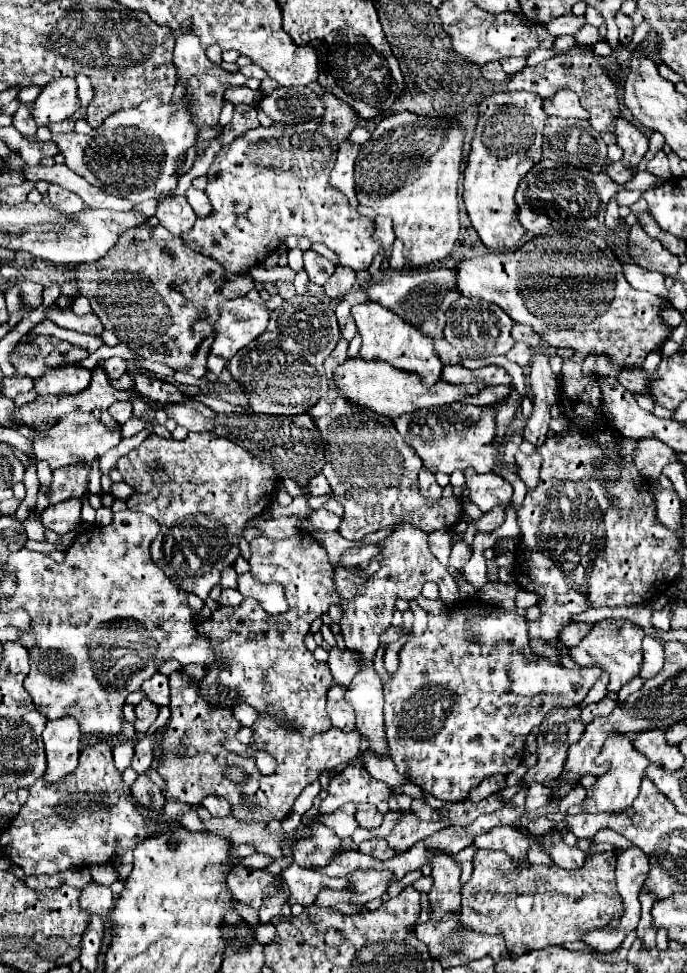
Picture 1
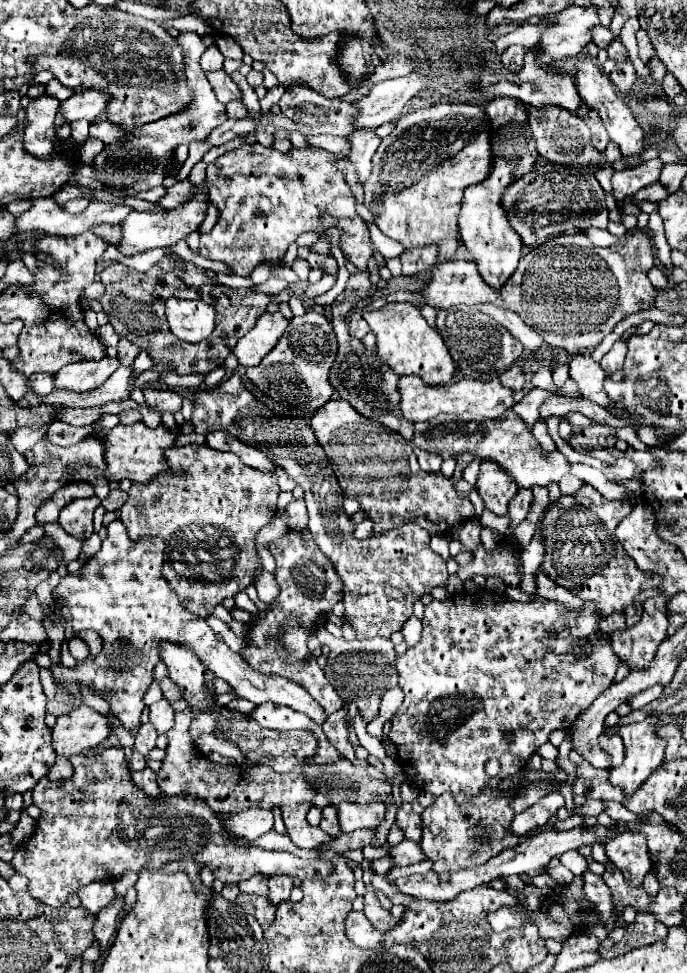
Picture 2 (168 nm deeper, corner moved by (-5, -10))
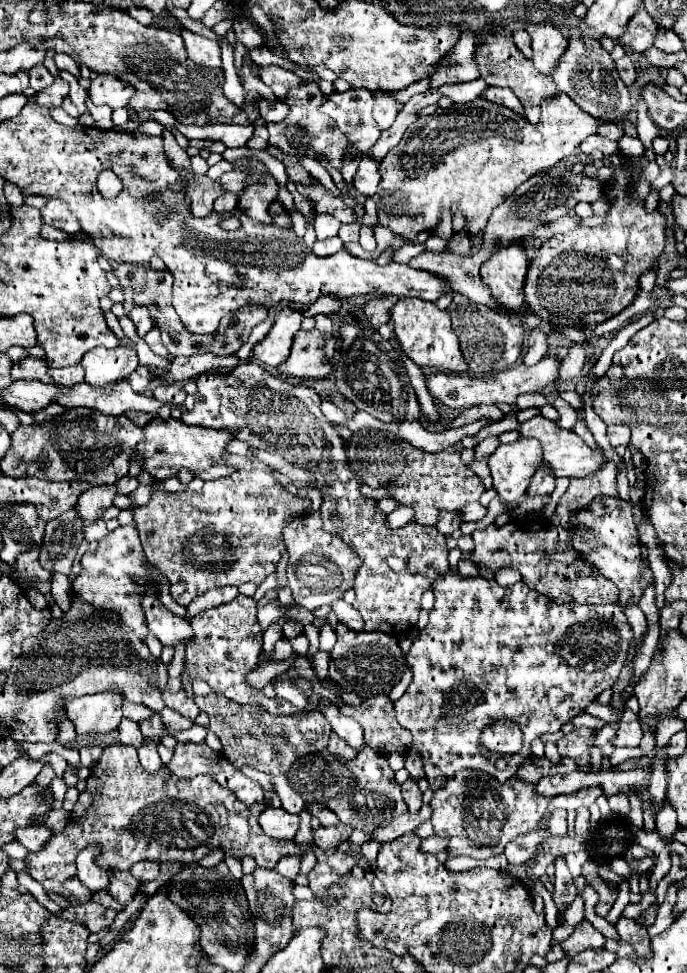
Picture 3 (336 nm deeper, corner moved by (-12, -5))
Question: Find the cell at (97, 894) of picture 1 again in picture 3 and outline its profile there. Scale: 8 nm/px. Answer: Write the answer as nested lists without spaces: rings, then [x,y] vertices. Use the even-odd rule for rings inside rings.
[[[91,844],[87,848],[83,848],[77,856],[77,872],[79,872],[79,880],[83,882],[83,886],[87,886],[91,892],[97,890],[105,890],[107,882],[109,882],[109,874],[105,868],[99,868],[95,864],[95,858],[101,854],[99,844]]]

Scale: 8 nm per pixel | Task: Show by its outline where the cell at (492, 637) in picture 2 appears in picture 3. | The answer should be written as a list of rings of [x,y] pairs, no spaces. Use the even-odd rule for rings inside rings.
[[[449,568],[445,574],[441,574],[435,582],[433,582],[433,592],[435,592],[435,606],[433,610],[429,612],[429,624],[421,630],[421,636],[413,642],[411,650],[407,652],[407,662],[413,670],[413,682],[409,684],[409,688],[405,690],[405,694],[395,702],[395,712],[397,712],[397,722],[407,728],[411,734],[413,734],[413,748],[417,748],[421,754],[423,754],[423,766],[425,766],[425,776],[429,780],[429,788],[435,792],[439,790],[439,786],[443,786],[443,782],[447,778],[451,778],[457,770],[465,770],[465,768],[471,768],[471,770],[483,770],[491,776],[495,776],[495,780],[499,782],[505,782],[509,780],[511,776],[515,776],[517,772],[517,766],[519,764],[507,764],[505,770],[497,770],[495,768],[495,760],[493,754],[489,754],[481,744],[479,744],[479,734],[485,726],[501,720],[501,718],[507,718],[507,720],[513,720],[517,722],[519,726],[523,726],[523,732],[527,732],[527,748],[529,744],[539,738],[541,734],[551,734],[551,732],[557,732],[563,724],[571,722],[573,716],[581,714],[595,698],[597,694],[601,694],[603,690],[611,688],[615,682],[617,682],[617,676],[621,672],[621,666],[625,664],[627,660],[627,652],[629,652],[629,644],[631,644],[631,638],[633,638],[633,630],[627,622],[627,616],[623,614],[623,608],[621,606],[611,606],[611,604],[599,604],[599,606],[585,606],[585,604],[555,604],[551,600],[547,600],[543,594],[537,594],[535,590],[527,588],[525,582],[517,582],[515,586],[511,588],[503,588],[499,586],[495,580],[487,580],[487,578],[481,578],[481,576],[475,576],[475,578],[463,578],[459,574],[457,568]]]

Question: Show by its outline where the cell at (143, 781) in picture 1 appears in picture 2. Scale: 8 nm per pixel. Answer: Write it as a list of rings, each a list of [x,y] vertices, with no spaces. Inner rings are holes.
[[[146,767],[144,771],[132,773],[132,779],[134,779],[134,785],[136,785],[138,789],[148,791],[148,795],[150,795],[150,797],[160,797],[160,795],[162,795],[160,787],[156,785],[156,775],[154,775],[154,771],[152,771],[152,769],[148,769],[148,767]]]

